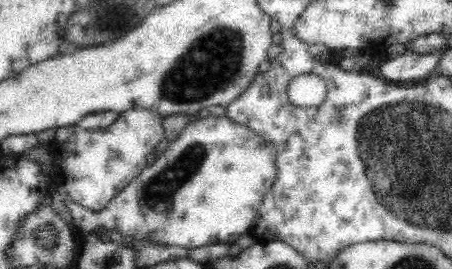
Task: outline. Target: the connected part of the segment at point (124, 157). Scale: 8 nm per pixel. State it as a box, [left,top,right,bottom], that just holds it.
[48,108,164,211]

